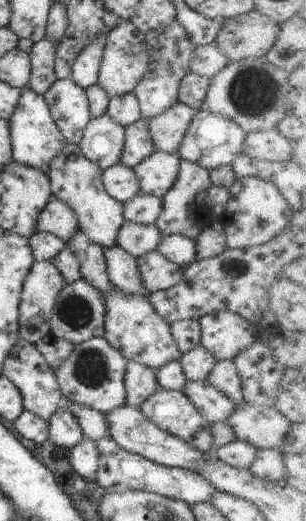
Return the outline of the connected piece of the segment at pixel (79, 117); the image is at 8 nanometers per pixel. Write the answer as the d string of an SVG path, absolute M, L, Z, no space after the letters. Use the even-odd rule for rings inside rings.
M57 79L45 93L44 98L54 123L64 136L64 139L70 145L79 145L82 141L84 130L92 120L86 92L81 87L78 87L71 79Z

